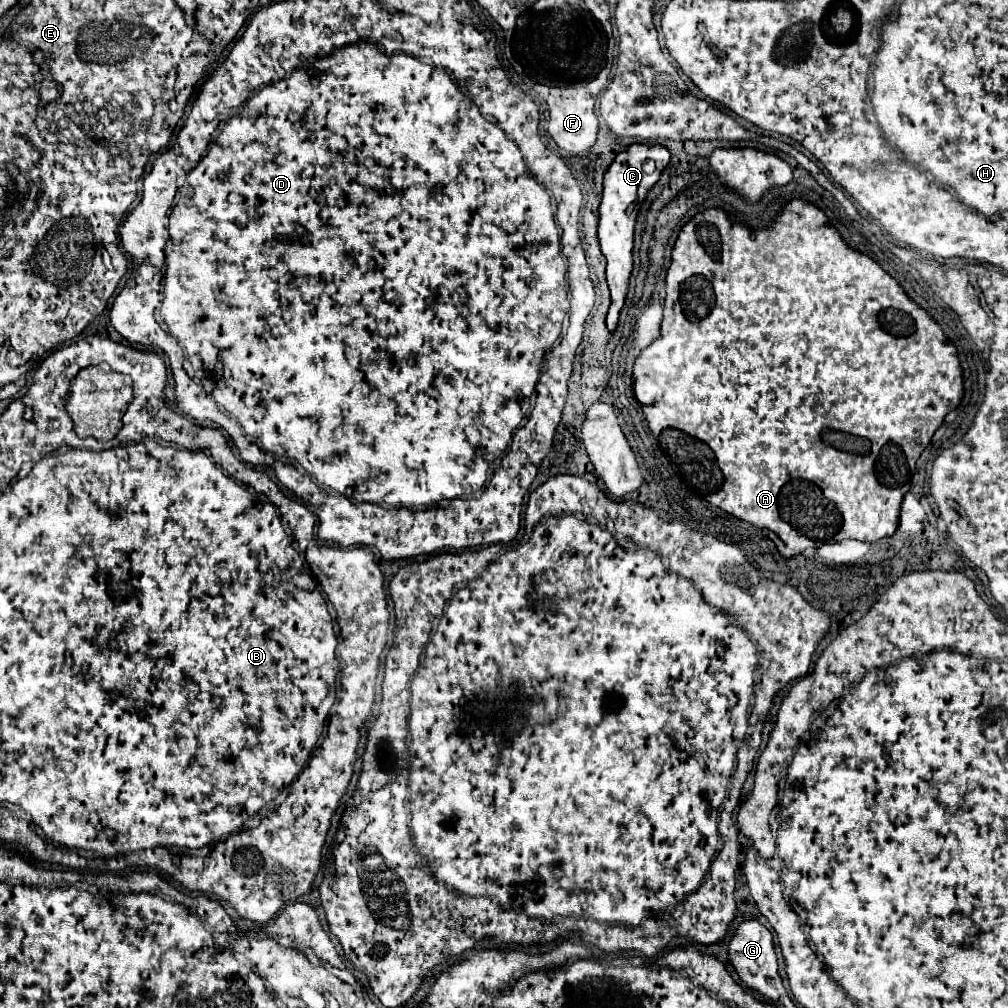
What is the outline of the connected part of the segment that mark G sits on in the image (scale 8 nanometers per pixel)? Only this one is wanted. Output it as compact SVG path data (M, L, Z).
M745 920L737 926L737 930L729 942L729 960L731 960L733 968L737 970L739 978L749 988L757 990L767 1000L773 1000L773 1002L781 1000L781 996L785 994L785 986L779 976L777 956L775 956L775 948L773 948L773 936L763 924L759 924L757 920Z

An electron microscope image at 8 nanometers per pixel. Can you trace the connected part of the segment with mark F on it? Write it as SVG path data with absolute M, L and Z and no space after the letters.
M605 72L605 74L601 74L595 80L589 80L585 84L575 84L575 86L567 86L567 88L537 86L539 96L549 106L549 114L551 114L549 134L557 142L557 146L561 150L567 150L571 154L583 156L595 144L597 130L599 130L599 122L597 122L597 116L595 116L595 98L599 96L599 92L605 86L605 82L609 80L609 72Z

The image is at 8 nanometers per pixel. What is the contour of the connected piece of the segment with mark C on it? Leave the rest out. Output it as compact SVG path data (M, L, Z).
M633 144L625 152L617 154L609 166L603 180L603 200L599 206L599 242L601 252L607 258L607 282L611 290L611 308L607 314L607 330L613 334L617 330L619 312L625 306L629 276L633 270L633 232L641 204L645 202L649 190L657 184L663 170L669 164L669 150L663 146L643 146Z

